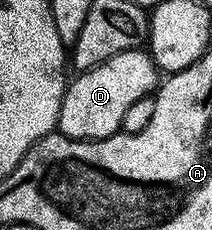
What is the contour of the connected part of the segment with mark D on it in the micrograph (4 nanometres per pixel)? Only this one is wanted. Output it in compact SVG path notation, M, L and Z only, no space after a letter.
M143 48L122 51L109 61L93 65L83 70L76 82L69 84L60 104L60 114L56 129L63 137L75 141L97 141L103 137L113 137L121 132L124 116L135 101L151 94L157 88L158 70L152 62L151 52Z

